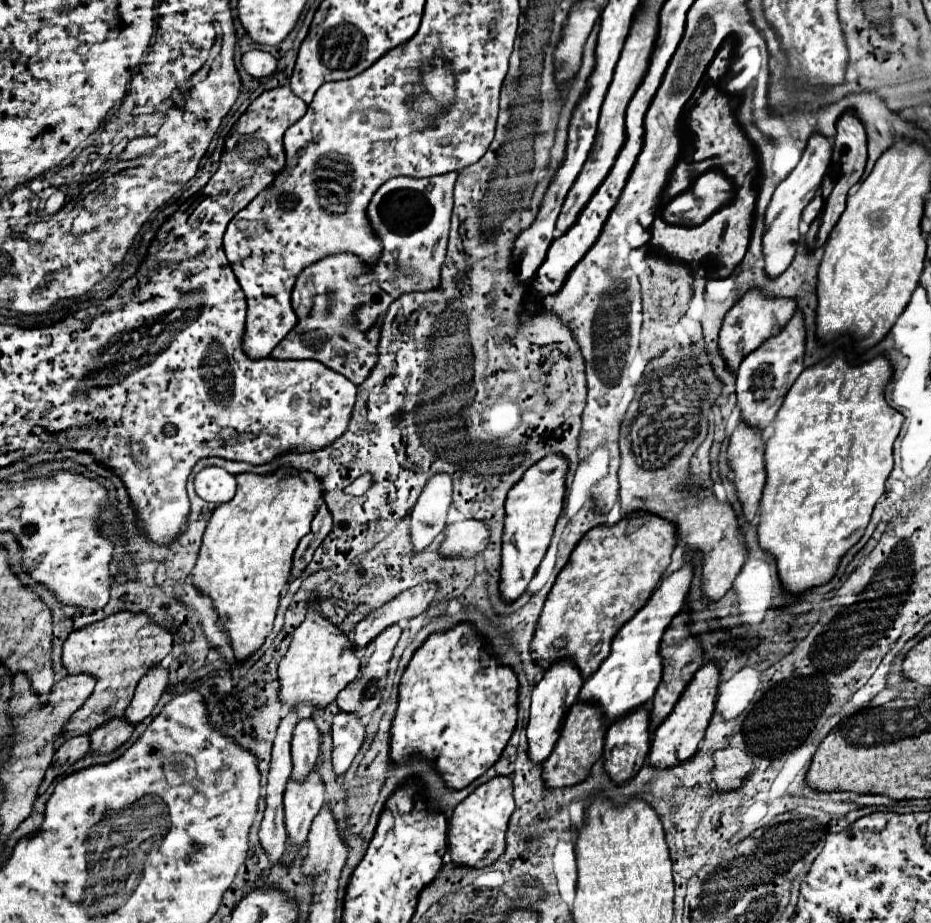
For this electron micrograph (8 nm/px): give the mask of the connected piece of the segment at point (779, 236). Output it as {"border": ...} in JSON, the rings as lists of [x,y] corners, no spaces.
{"border":[[[813,132],[809,138],[809,144],[803,152],[803,158],[795,166],[795,170],[777,186],[771,204],[767,208],[767,228],[765,228],[765,238],[763,238],[763,254],[765,254],[765,272],[771,276],[779,276],[789,262],[795,256],[795,250],[799,246],[799,222],[805,206],[811,202],[815,192],[821,188],[821,182],[827,174],[829,162],[833,154],[833,140]]]}

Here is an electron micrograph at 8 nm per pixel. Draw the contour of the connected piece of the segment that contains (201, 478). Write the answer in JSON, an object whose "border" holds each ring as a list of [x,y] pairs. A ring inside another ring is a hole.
{"border":[[[207,466],[201,472],[197,472],[195,480],[195,492],[213,504],[229,502],[235,494],[235,476],[219,466]]]}

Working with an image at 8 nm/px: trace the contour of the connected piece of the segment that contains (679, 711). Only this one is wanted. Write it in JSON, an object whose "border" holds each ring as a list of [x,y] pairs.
{"border":[[[715,660],[705,662],[695,672],[693,680],[689,682],[685,692],[681,694],[673,712],[657,726],[657,730],[653,734],[651,752],[649,752],[649,760],[653,766],[675,766],[681,760],[687,760],[697,752],[697,744],[705,736],[705,728],[707,728],[711,716],[715,714],[715,700],[717,700],[719,682],[721,682],[721,668]]]}

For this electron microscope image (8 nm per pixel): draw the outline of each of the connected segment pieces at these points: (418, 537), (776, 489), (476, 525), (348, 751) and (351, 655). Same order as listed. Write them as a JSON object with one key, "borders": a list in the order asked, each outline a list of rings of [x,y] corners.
{"borders":[[[[447,472],[433,474],[423,492],[417,498],[417,504],[411,510],[411,542],[415,550],[427,548],[447,526],[447,508],[451,504],[453,478]]],[[[837,350],[831,356],[823,358],[821,362],[807,366],[801,376],[793,382],[793,386],[789,388],[783,406],[777,412],[777,424],[773,430],[773,436],[767,440],[765,446],[765,466],[767,466],[767,482],[765,482],[765,490],[763,490],[763,498],[761,498],[761,518],[759,518],[759,544],[763,550],[771,552],[777,560],[777,570],[779,570],[779,578],[781,584],[793,592],[793,594],[801,594],[807,588],[825,584],[833,578],[839,558],[863,536],[867,522],[871,518],[873,506],[875,502],[881,498],[881,494],[885,492],[885,480],[893,470],[893,442],[899,436],[901,424],[903,424],[903,414],[897,412],[895,408],[891,408],[885,400],[885,388],[893,378],[893,366],[885,356],[875,356],[869,362],[863,364],[849,364],[845,350]]],[[[463,520],[447,526],[445,538],[441,542],[443,556],[471,556],[485,550],[489,544],[489,526],[483,520]]],[[[339,712],[333,718],[333,768],[345,774],[365,740],[365,726],[355,712]]],[[[317,596],[309,598],[307,616],[293,632],[291,646],[279,662],[279,698],[289,704],[289,708],[295,708],[303,702],[311,702],[313,706],[327,706],[337,698],[345,684],[357,678],[359,668],[359,650],[353,646],[351,638],[337,624],[321,614],[321,600]]]]}

